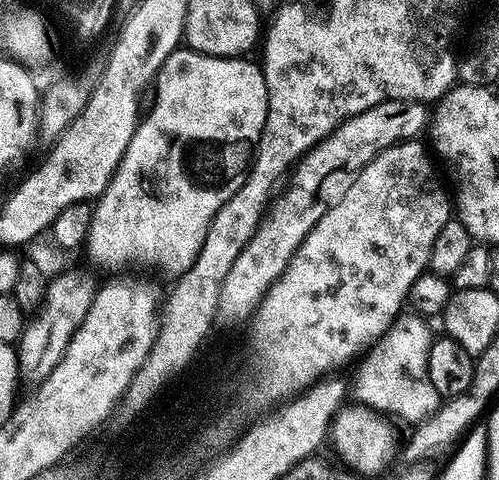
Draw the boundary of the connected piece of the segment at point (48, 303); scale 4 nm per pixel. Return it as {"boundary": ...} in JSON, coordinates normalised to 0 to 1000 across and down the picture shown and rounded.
{"boundary":[[[120,571],[98,585],[96,606],[78,640],[72,665],[58,669],[48,681],[48,698],[36,715],[40,750],[40,783],[50,798],[78,800],[124,750],[148,692],[164,675],[172,650],[184,631],[186,596],[172,592],[148,571]]]}

